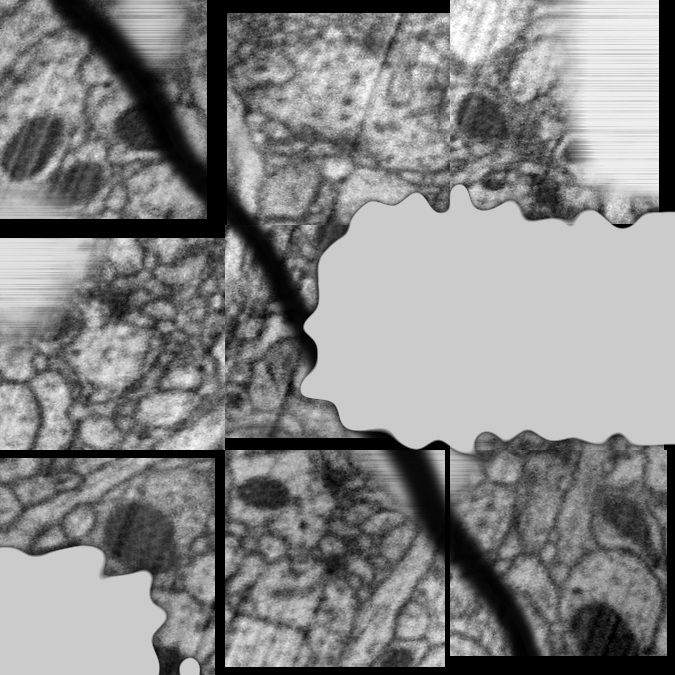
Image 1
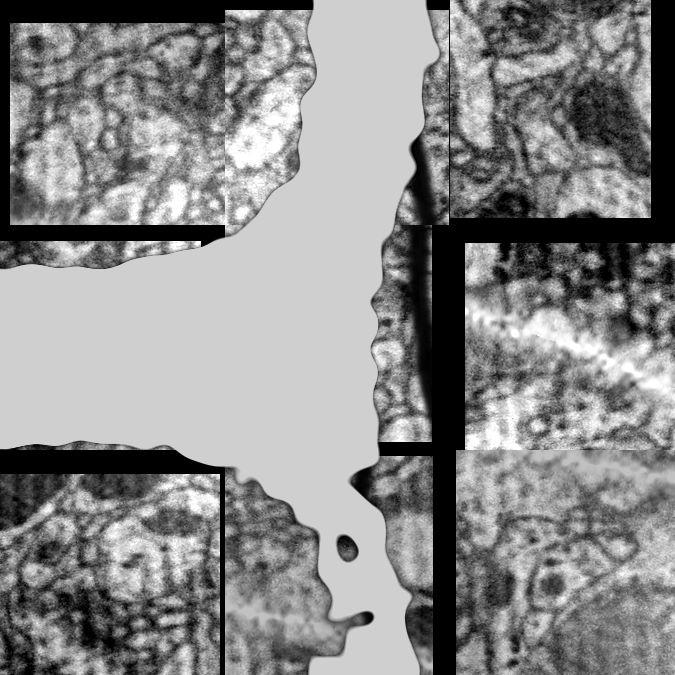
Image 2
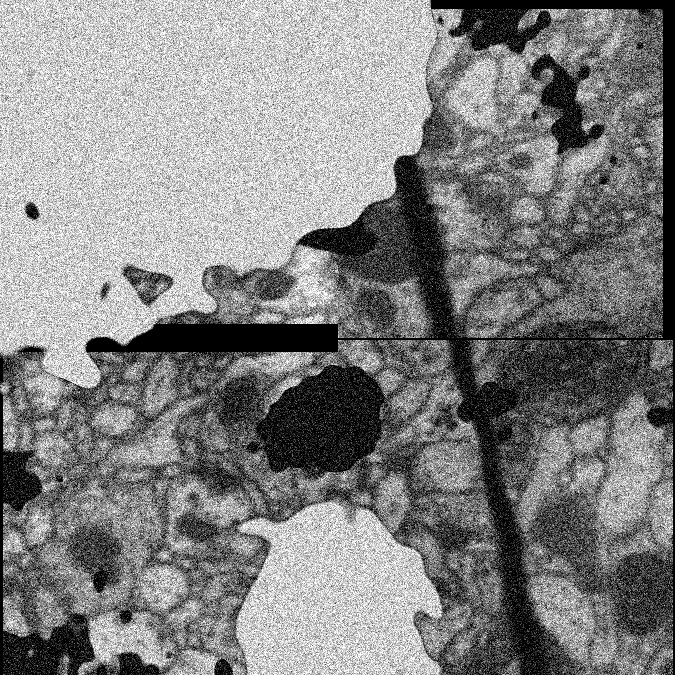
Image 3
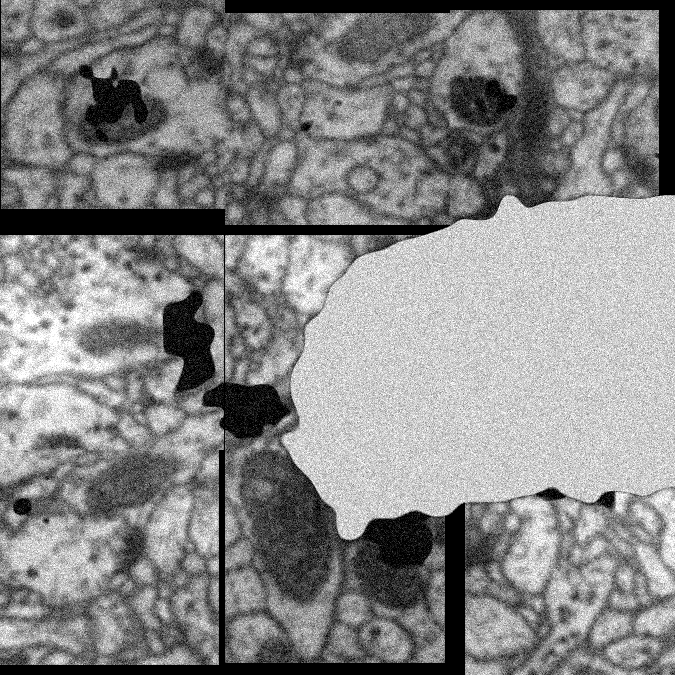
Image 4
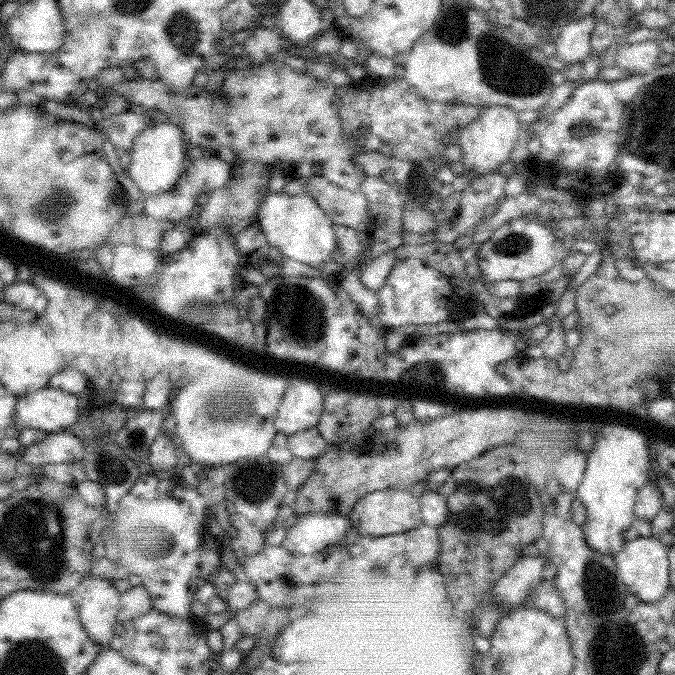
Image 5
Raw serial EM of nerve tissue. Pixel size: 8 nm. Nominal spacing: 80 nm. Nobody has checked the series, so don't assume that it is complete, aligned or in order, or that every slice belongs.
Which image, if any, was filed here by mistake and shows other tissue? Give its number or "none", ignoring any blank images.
4

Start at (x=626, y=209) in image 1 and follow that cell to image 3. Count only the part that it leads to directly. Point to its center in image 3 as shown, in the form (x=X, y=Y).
(x=576, y=166)

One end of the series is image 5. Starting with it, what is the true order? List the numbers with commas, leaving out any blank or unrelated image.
5, 1, 3, 2

